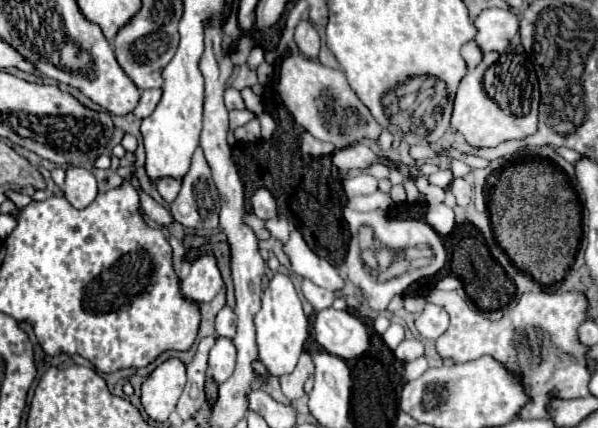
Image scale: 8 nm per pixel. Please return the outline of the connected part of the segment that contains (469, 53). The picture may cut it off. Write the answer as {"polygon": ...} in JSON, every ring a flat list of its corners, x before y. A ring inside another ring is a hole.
{"polygon":[[468,41,464,47,462,47,462,57,464,61,468,63,468,67,476,67,480,61,482,61,482,49,478,49,478,43,476,41]]}

